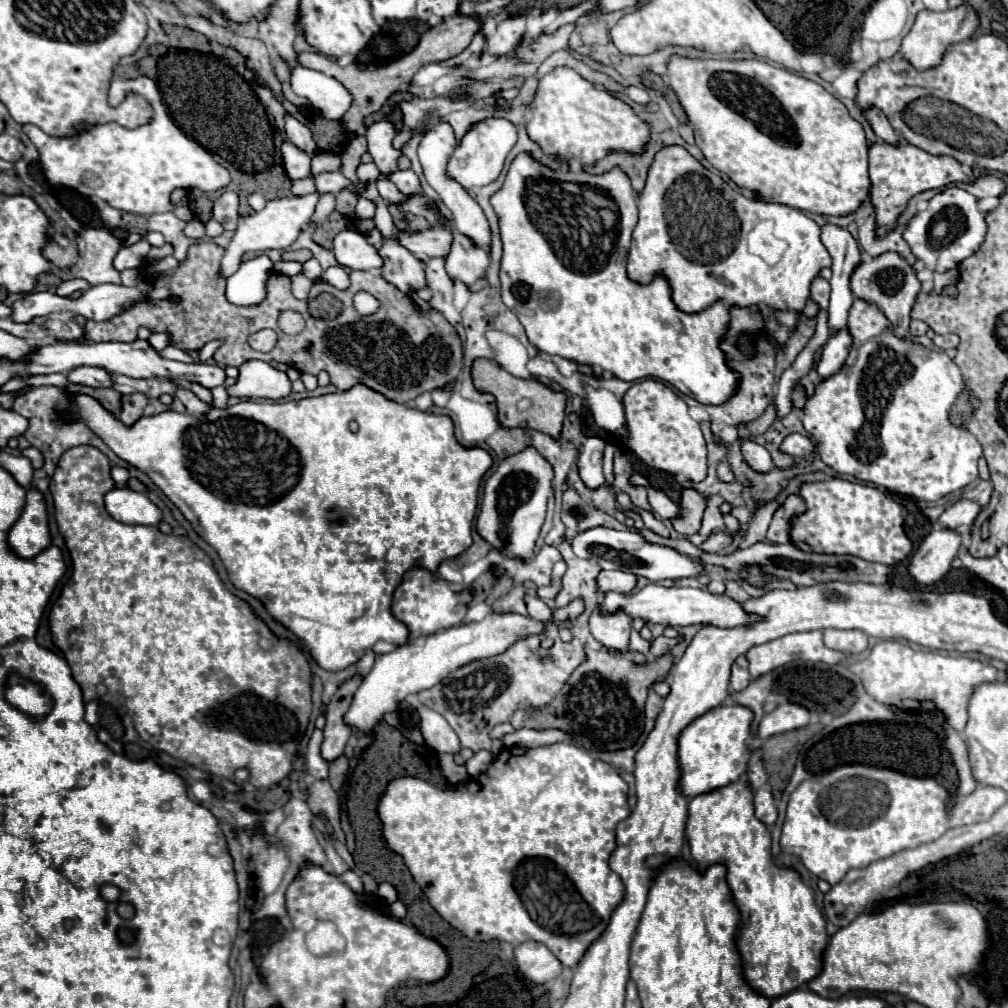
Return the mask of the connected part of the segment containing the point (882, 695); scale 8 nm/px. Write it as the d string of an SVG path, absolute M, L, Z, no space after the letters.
M900 640L878 642L870 650L870 656L860 662L848 664L848 668L856 676L860 676L866 694L870 694L876 702L896 706L900 710L938 710L946 714L950 722L954 722L954 730L958 732L966 726L968 700L976 686L984 682L994 682L998 678L998 670L988 664L982 664L980 660L930 650L912 650Z

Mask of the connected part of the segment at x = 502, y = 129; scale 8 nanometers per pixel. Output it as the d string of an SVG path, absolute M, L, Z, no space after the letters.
M504 118L484 120L484 122L476 124L462 138L462 144L456 148L456 152L450 158L450 166L446 168L446 174L448 174L448 178L456 180L464 190L486 186L500 176L504 160L510 154L510 150L514 148L514 144L516 144L516 128L512 122L508 122Z

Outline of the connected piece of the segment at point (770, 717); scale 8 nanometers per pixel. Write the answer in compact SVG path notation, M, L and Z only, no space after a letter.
M780 704L758 724L758 738L770 738L774 734L784 734L790 730L804 728L810 720L810 712L798 704Z

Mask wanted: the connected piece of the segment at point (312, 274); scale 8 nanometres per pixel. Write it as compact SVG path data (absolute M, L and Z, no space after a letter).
M310 258L306 264L304 264L304 276L306 278L310 278L312 282L316 282L316 280L320 280L320 276L322 276L322 268L320 268L320 264L318 264L318 260L314 260L314 258Z

